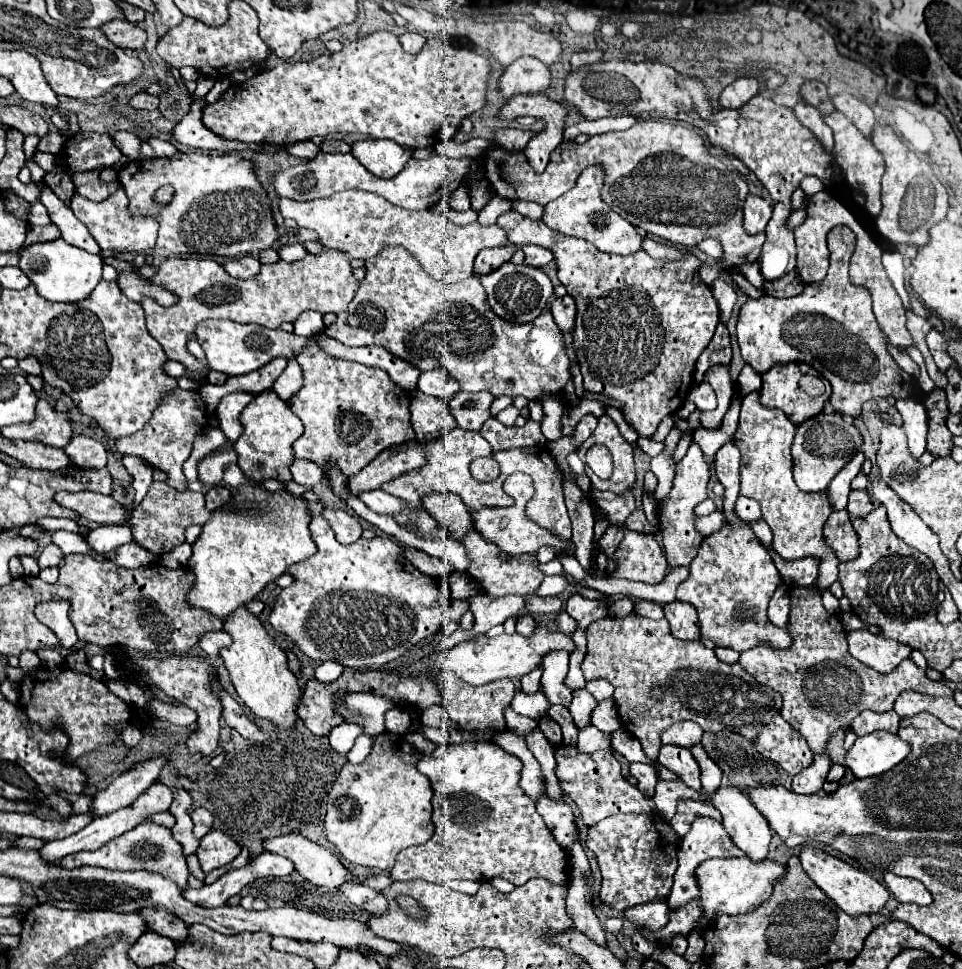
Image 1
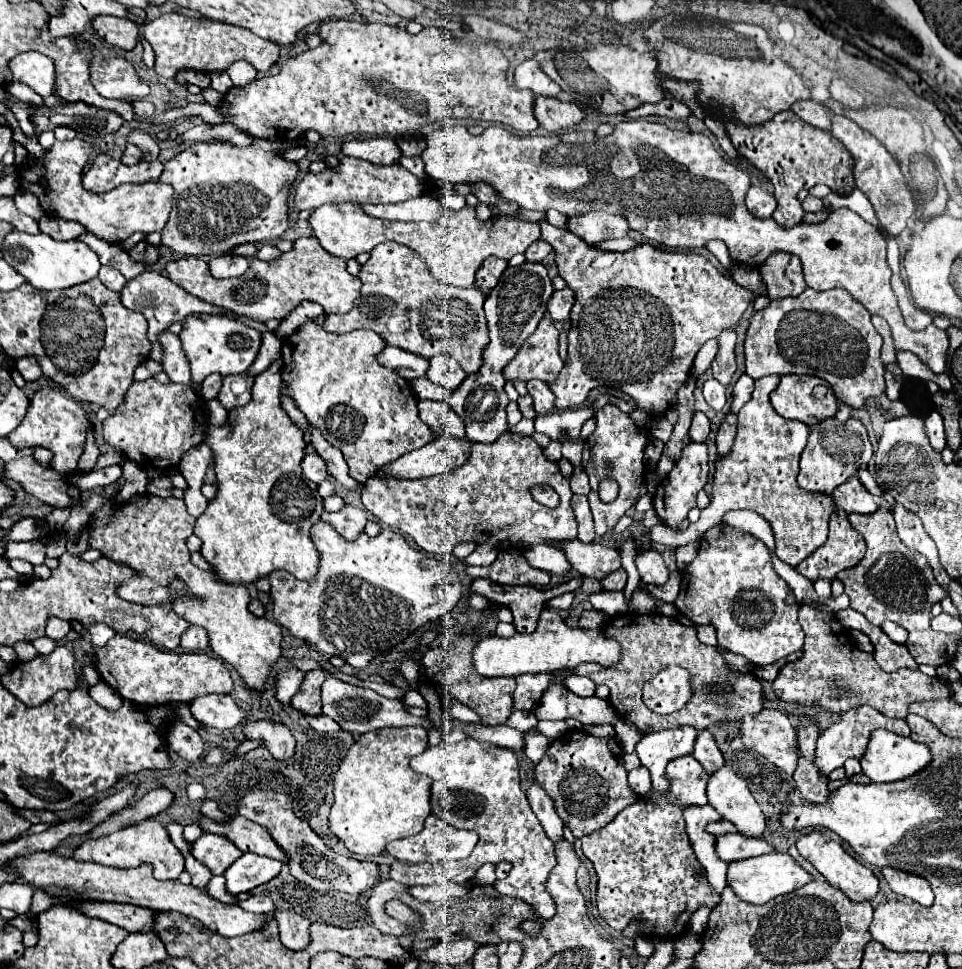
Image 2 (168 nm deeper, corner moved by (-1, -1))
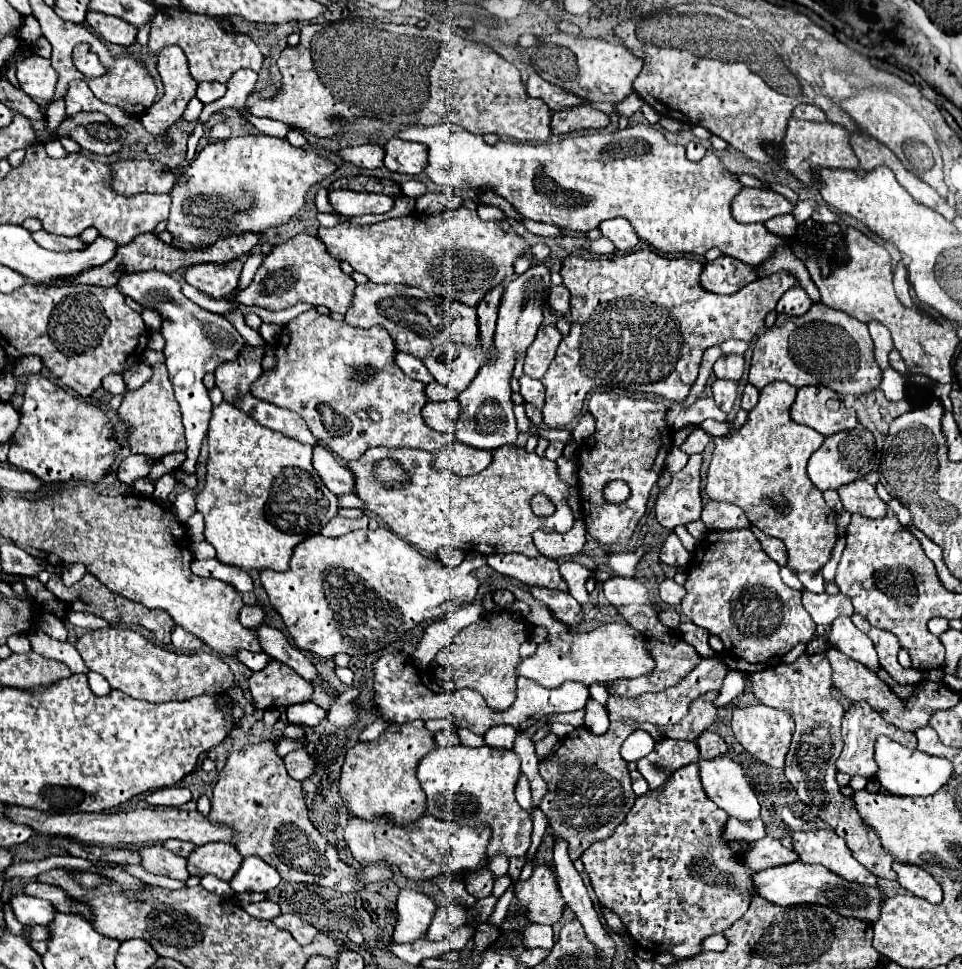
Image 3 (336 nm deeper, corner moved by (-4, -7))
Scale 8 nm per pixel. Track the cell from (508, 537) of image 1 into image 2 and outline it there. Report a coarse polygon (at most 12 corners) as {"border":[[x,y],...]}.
{"border":[[575,540],[553,542],[571,570],[605,578],[621,568],[619,550]]}

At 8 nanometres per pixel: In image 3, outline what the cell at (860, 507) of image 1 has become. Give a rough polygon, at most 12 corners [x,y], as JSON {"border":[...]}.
{"border":[[864,478],[838,488],[844,510],[884,518],[886,504]]}

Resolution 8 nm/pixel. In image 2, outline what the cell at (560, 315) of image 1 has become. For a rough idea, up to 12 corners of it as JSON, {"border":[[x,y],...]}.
{"border":[[573,290],[553,292],[547,312],[555,322],[567,322]]}

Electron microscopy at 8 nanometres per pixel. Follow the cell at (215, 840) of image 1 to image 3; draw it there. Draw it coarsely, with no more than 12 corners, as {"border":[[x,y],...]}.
{"border":[[230,842],[198,846],[188,856],[190,876],[214,874],[230,882],[242,856]]}

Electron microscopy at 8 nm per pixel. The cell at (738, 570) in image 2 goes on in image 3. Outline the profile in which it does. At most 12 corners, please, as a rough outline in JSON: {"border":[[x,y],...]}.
{"border":[[750,528],[708,532],[682,614],[752,664],[810,642]]}

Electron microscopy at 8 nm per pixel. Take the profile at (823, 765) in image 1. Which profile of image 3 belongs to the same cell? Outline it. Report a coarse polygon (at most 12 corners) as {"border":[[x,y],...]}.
{"border":[[864,702],[842,720],[840,772],[874,778],[872,744],[880,734],[916,748],[912,732],[884,722]]}

